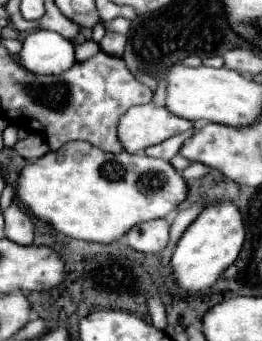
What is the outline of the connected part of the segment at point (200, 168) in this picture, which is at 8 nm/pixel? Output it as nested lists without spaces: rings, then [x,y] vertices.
[[[191,162],[191,164],[181,172],[181,176],[183,176],[187,182],[197,180],[197,178],[201,178],[201,176],[205,176],[205,174],[207,174],[207,168],[205,168],[203,164],[199,164],[199,162]]]

